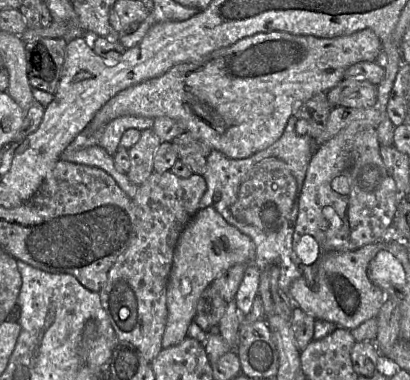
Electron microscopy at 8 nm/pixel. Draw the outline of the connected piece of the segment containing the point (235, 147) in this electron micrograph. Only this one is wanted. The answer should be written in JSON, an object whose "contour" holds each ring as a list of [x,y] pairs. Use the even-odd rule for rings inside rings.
{"contour":[[[371,29],[330,38],[293,35],[283,31],[257,33],[200,59],[177,64],[157,78],[119,92],[96,113],[85,131],[101,133],[107,124],[121,116],[169,117],[212,150],[220,151],[231,159],[248,158],[281,137],[289,118],[304,101],[334,88],[351,65],[361,61],[378,62],[381,53],[381,40]]]}

